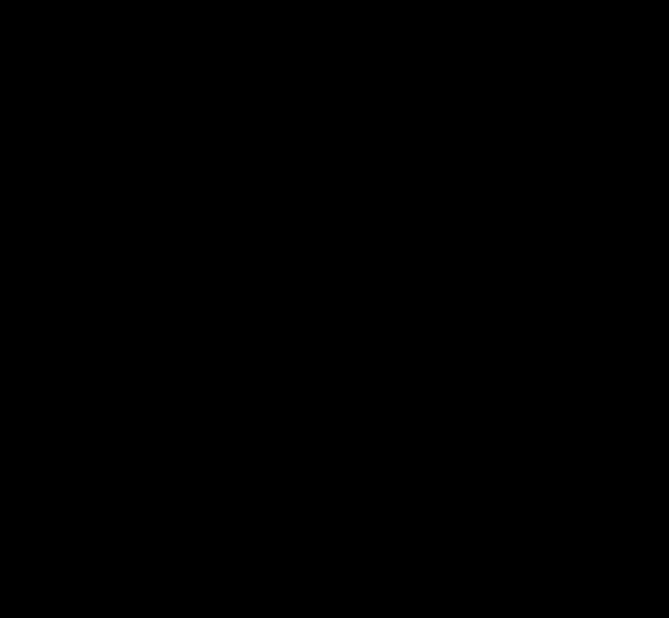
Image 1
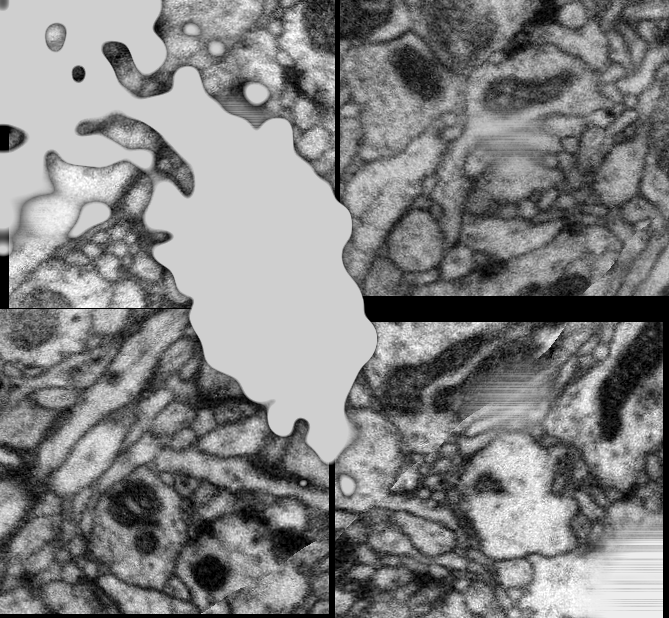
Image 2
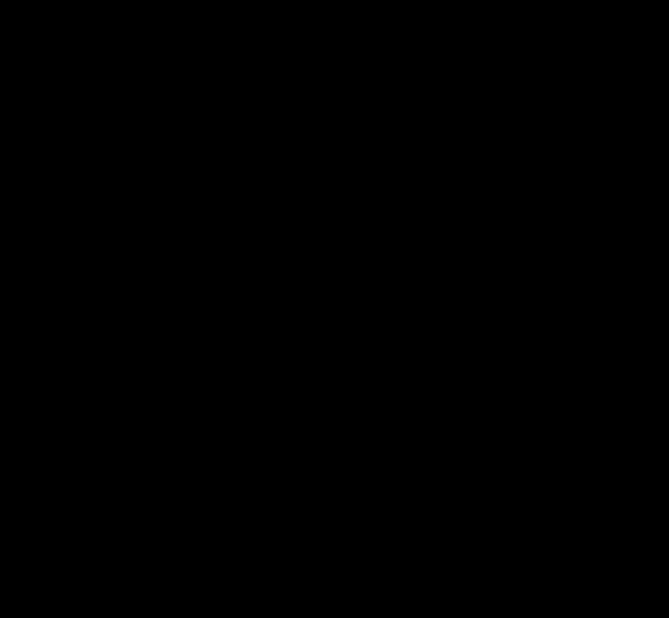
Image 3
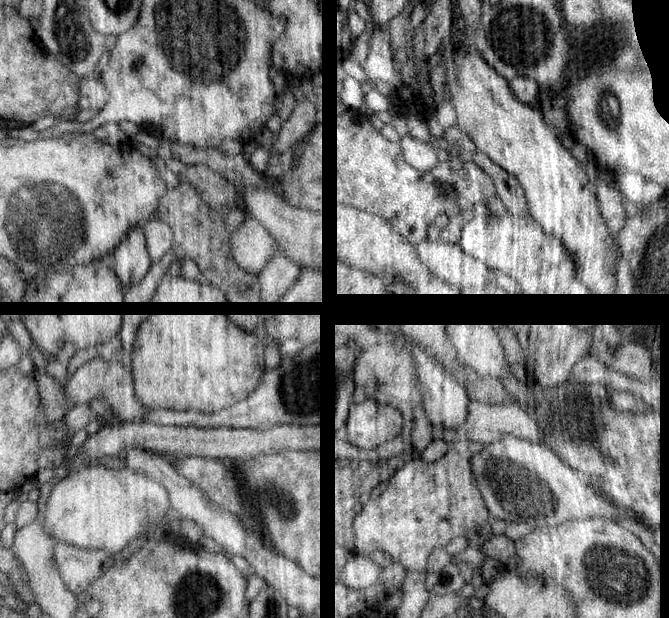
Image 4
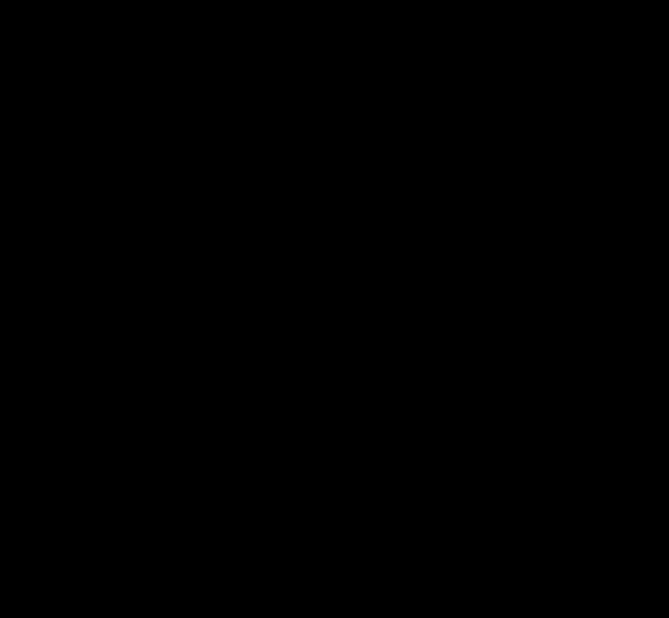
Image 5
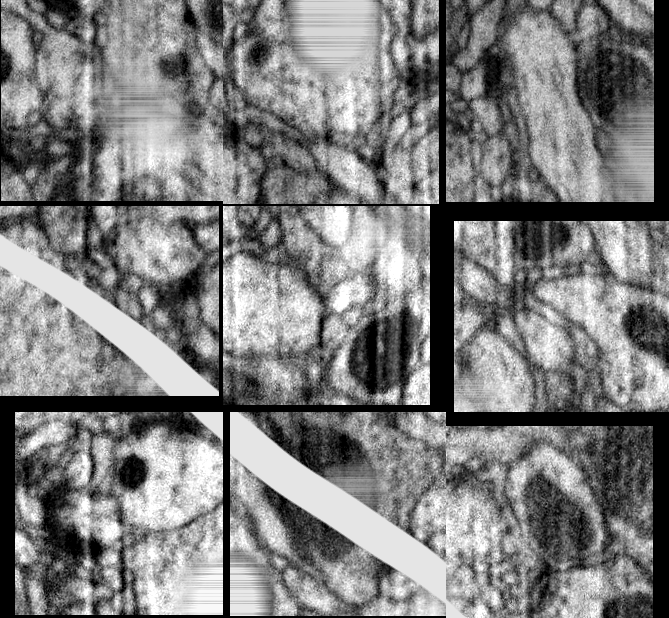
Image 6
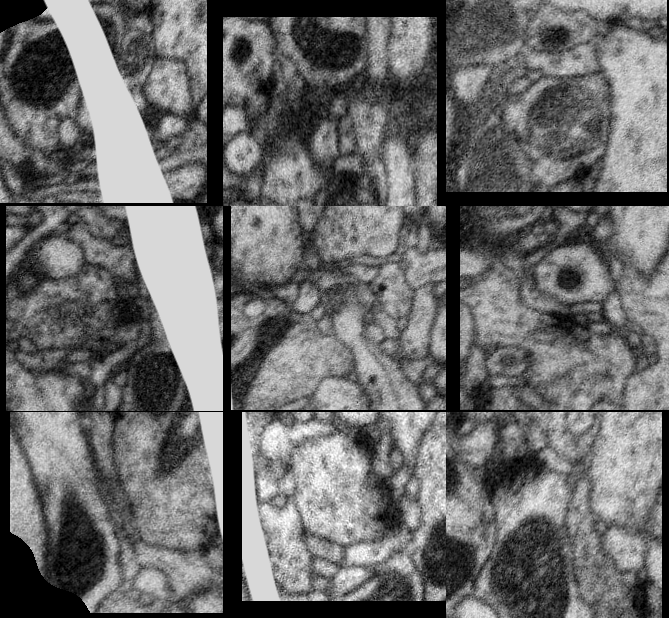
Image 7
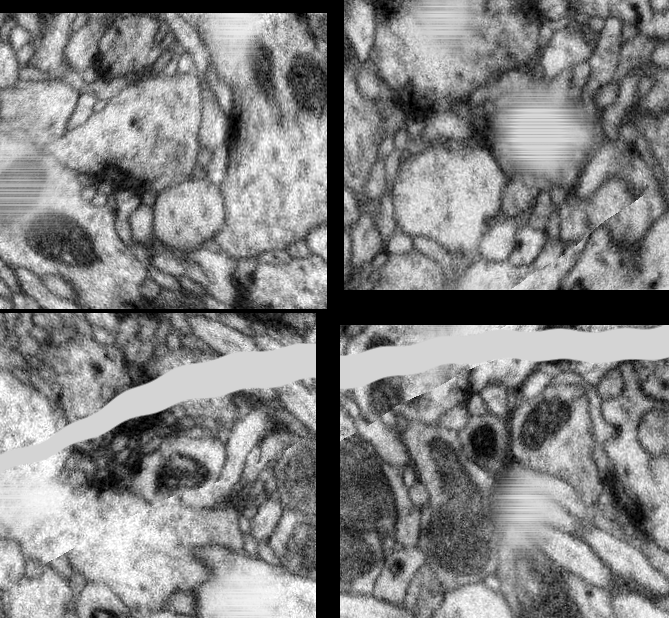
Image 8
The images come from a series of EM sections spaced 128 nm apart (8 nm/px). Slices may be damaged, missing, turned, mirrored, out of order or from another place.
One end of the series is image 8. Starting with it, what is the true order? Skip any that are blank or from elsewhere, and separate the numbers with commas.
8, 7, 2, 6, 4

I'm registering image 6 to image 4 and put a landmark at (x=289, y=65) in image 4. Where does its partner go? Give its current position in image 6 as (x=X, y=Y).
(x=419, y=69)

